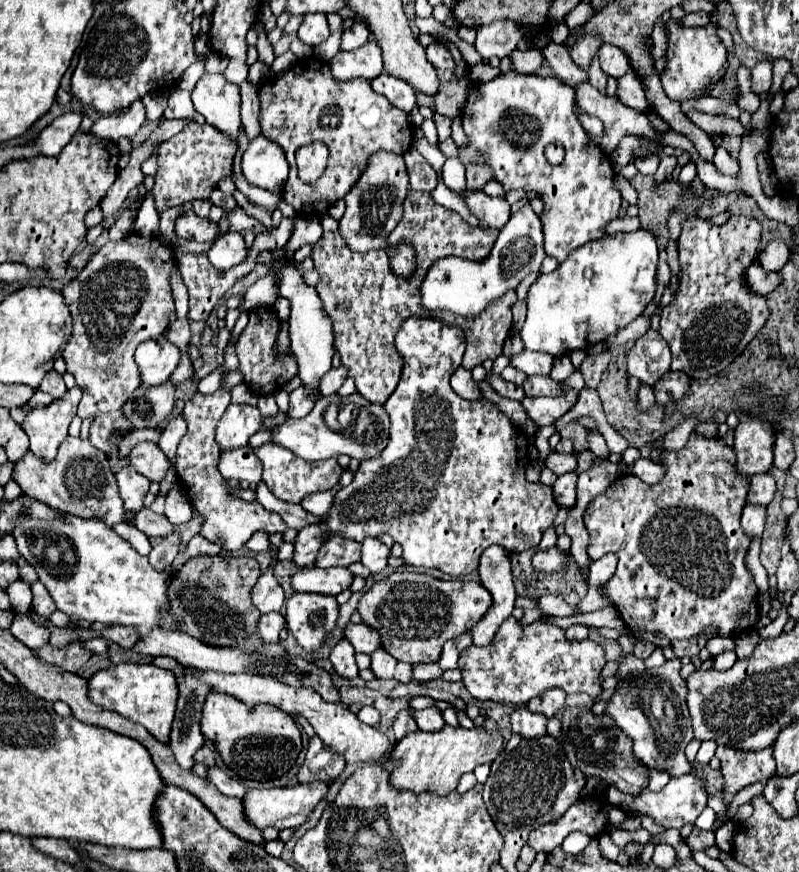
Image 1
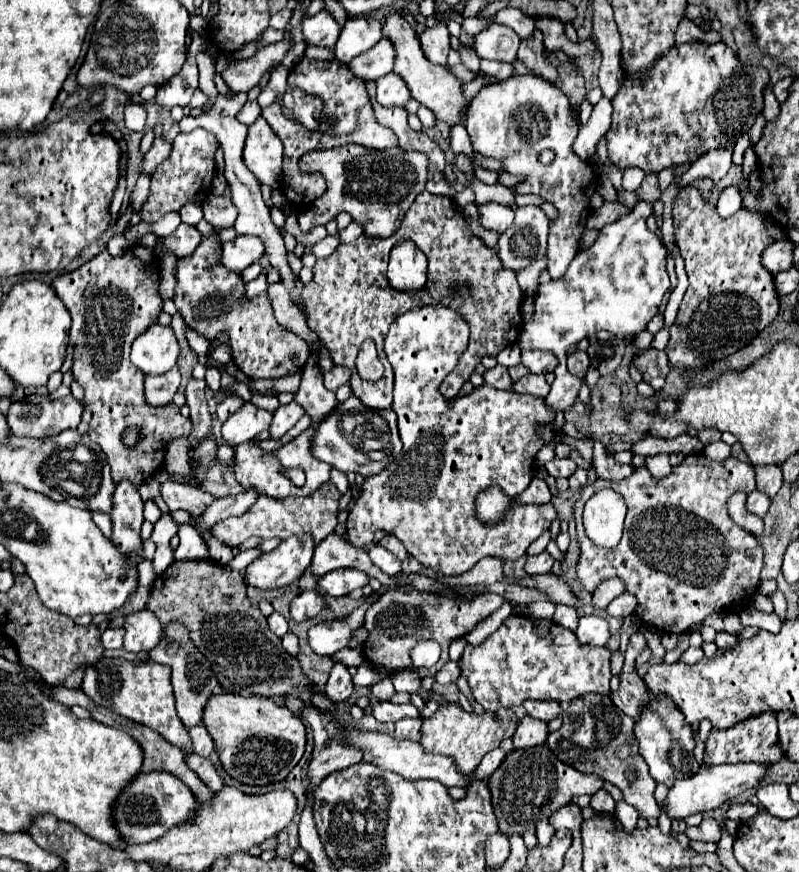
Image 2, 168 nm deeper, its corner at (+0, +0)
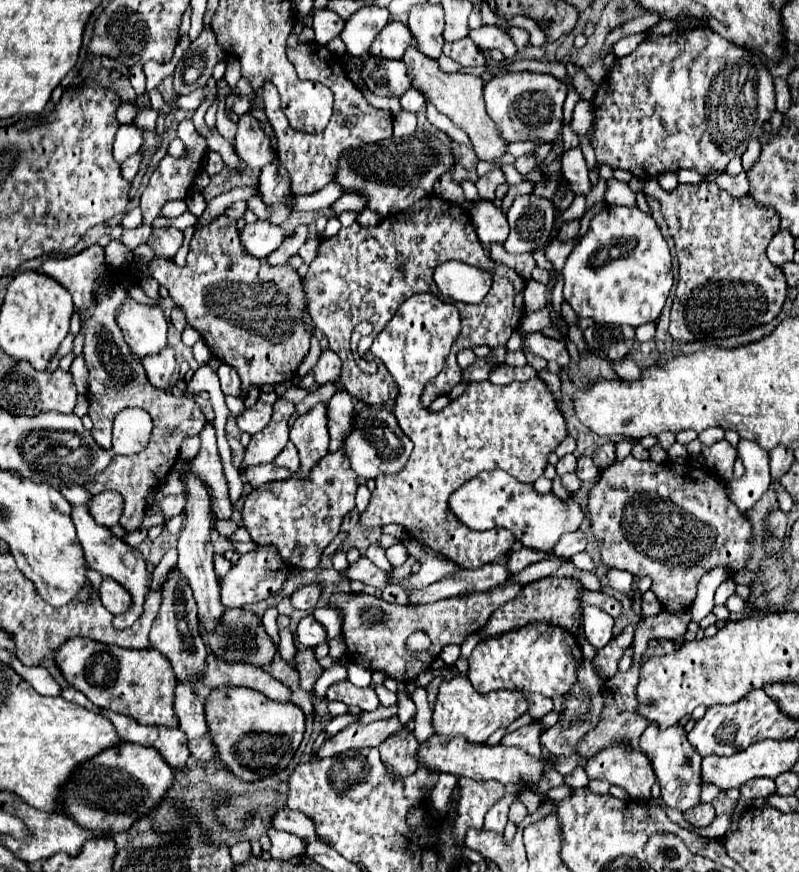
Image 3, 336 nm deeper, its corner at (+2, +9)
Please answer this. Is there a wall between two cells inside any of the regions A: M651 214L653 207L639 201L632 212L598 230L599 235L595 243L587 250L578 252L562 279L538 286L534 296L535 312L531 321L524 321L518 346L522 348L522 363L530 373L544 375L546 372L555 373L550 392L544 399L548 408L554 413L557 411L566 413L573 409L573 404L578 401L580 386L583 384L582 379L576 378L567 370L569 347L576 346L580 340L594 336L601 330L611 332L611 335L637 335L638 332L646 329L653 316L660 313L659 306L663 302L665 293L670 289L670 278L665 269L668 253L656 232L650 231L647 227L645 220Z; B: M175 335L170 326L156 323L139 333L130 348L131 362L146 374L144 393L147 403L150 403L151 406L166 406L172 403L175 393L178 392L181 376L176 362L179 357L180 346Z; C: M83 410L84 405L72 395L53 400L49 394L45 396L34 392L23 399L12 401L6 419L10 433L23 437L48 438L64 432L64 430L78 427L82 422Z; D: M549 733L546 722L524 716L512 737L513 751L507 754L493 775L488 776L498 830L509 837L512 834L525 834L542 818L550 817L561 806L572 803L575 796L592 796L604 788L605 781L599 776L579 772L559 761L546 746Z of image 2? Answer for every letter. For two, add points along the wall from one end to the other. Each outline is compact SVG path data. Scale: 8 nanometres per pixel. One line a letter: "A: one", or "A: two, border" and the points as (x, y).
A: two, border (522, 349), (533, 347), (551, 352), (558, 362), (554, 371)
B: two, border (175, 365), (164, 373), (146, 375)
C: one
D: two, border (545, 743), (529, 748), (513, 751)

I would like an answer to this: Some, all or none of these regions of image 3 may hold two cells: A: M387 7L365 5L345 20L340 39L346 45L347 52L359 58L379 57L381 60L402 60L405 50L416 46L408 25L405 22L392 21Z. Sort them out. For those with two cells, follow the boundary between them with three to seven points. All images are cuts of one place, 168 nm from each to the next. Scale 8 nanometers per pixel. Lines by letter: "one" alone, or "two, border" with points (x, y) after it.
A: two, border (390, 19), (368, 46), (368, 55)

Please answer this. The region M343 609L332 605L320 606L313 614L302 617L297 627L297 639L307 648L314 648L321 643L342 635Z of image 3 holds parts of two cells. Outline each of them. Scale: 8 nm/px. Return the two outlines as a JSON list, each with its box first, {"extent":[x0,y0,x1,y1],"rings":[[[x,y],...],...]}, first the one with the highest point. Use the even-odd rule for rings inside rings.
[{"extent":[313,605,345,640],"rings":[[[332,605],[316,607],[313,617],[318,619],[321,625],[325,626],[328,640],[342,635],[343,620],[345,618],[343,609]]]},{"extent":[296,614,328,648],"rings":[[[313,614],[302,617],[296,630],[298,641],[307,648],[314,648],[321,643],[328,642],[325,626],[321,625]]]}]

